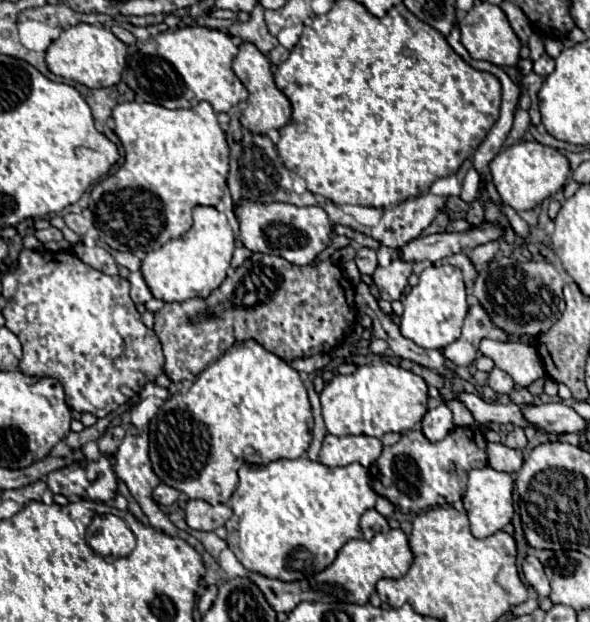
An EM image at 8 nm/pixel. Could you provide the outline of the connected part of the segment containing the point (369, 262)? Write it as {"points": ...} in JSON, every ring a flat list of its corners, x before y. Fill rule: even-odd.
{"points":[[362,247,358,253,356,253,356,265,360,269,362,275,373,275,374,269,378,267,378,257,376,257,376,249,370,249,370,247]]}

